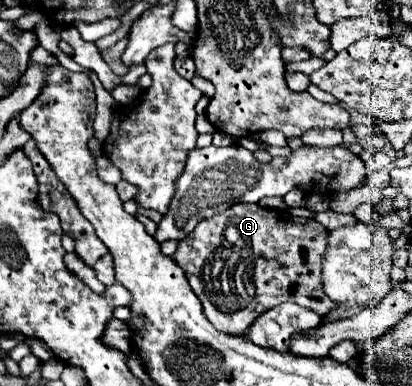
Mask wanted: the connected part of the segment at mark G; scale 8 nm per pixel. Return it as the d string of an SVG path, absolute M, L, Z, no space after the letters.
M234 204L226 212L198 222L194 232L178 242L178 250L172 260L186 272L188 284L204 306L208 322L224 334L244 336L252 322L282 302L300 304L318 316L328 316L336 304L328 300L320 284L320 264L326 252L328 236L326 228L314 218L300 218L300 222L286 210L268 210L258 204Z

